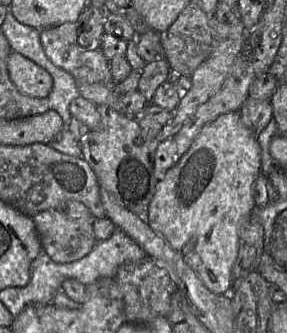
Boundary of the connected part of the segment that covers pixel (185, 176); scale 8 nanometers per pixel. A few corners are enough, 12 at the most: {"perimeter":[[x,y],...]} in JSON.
{"perimeter":[[204,126],[146,222],[214,294],[231,292],[256,208],[257,136]]}

